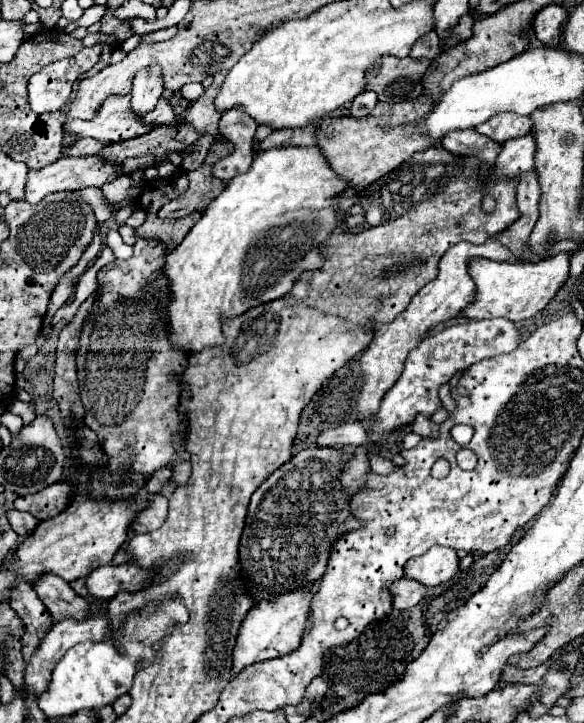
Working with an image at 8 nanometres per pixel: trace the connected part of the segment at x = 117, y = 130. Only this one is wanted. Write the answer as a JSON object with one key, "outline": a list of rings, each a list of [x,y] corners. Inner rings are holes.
{"outline":[[[109,96],[91,120],[69,120],[63,124],[65,134],[77,138],[95,138],[99,142],[123,142],[143,136],[153,126],[147,126],[129,110],[129,96]]]}

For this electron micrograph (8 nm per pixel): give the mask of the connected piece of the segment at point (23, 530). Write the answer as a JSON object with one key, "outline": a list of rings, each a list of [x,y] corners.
{"outline":[[[7,510],[7,520],[11,524],[11,528],[19,534],[19,536],[25,536],[29,532],[35,530],[35,526],[39,524],[39,520],[35,516],[31,516],[29,512],[19,512],[19,510]]]}

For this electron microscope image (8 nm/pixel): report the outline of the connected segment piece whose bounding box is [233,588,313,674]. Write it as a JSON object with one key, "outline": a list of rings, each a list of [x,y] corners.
{"outline":[[[311,588],[293,590],[293,594],[281,594],[281,598],[277,598],[275,602],[261,602],[259,606],[251,608],[241,624],[237,646],[233,650],[233,674],[237,674],[237,670],[243,670],[249,664],[277,658],[281,654],[289,654],[291,650],[295,650],[301,642],[301,634],[307,624],[311,596]]]}

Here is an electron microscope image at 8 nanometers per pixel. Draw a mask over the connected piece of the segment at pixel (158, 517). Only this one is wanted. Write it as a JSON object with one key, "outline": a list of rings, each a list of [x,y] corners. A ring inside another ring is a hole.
{"outline":[[[155,496],[151,498],[151,504],[143,510],[143,514],[135,518],[133,530],[135,532],[157,530],[165,522],[165,516],[167,516],[167,500],[163,496]]]}

